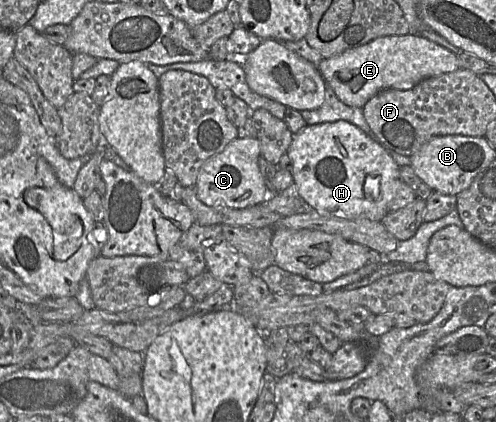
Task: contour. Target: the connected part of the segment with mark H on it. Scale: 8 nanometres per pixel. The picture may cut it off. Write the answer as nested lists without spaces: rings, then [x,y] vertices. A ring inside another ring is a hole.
[[[344,120],[306,125],[294,134],[287,153],[293,165],[294,186],[298,194],[321,214],[381,221],[388,213],[388,204],[396,192],[401,166],[394,161],[388,149],[356,125]],[[340,145],[346,150],[346,156],[342,156]]]

